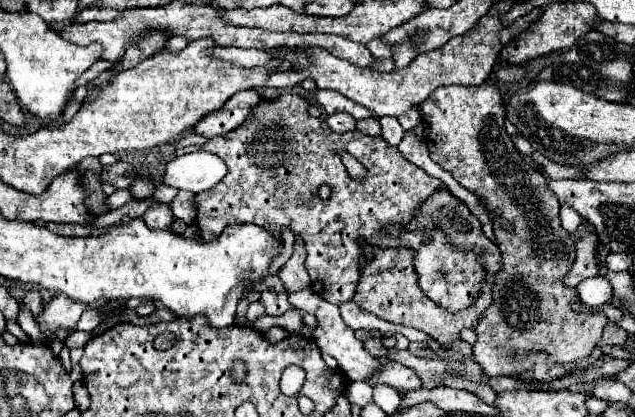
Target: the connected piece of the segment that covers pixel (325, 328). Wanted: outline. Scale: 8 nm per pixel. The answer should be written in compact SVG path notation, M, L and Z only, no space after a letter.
M305 288L301 292L295 292L295 294L289 294L289 302L309 314L313 314L317 318L317 328L313 332L313 338L317 342L317 346L321 348L323 354L329 354L333 356L337 362L339 362L339 368L349 376L349 380L359 380L359 382L369 382L371 378L375 378L379 372L381 372L381 360L377 356L371 356L363 344L353 336L353 330L343 322L341 314L339 314L339 308L329 304L329 302L323 302L323 298L319 298L311 288Z

